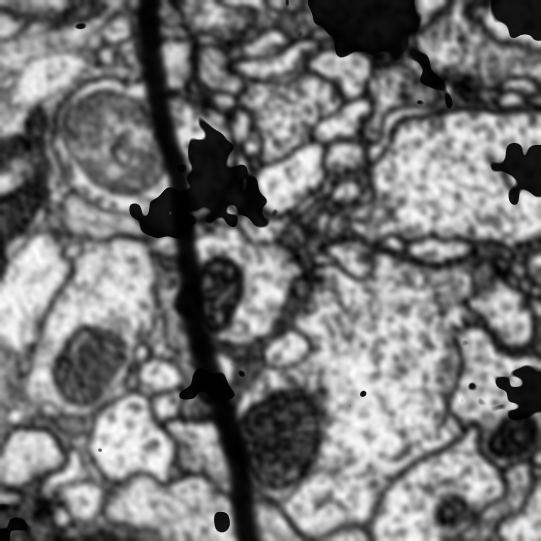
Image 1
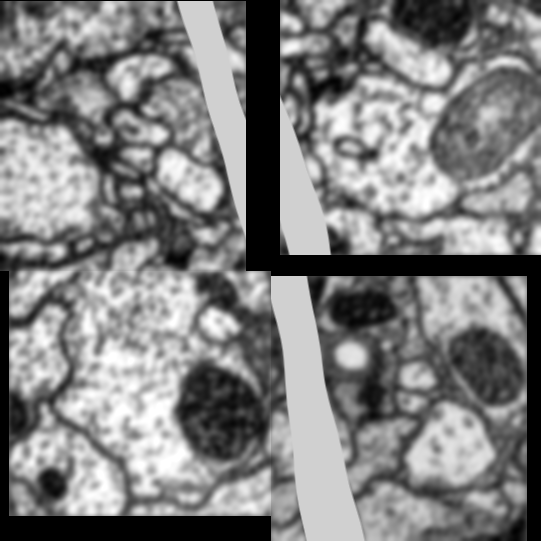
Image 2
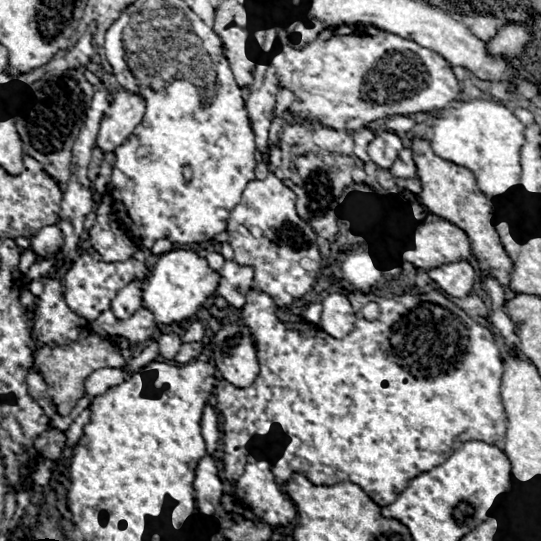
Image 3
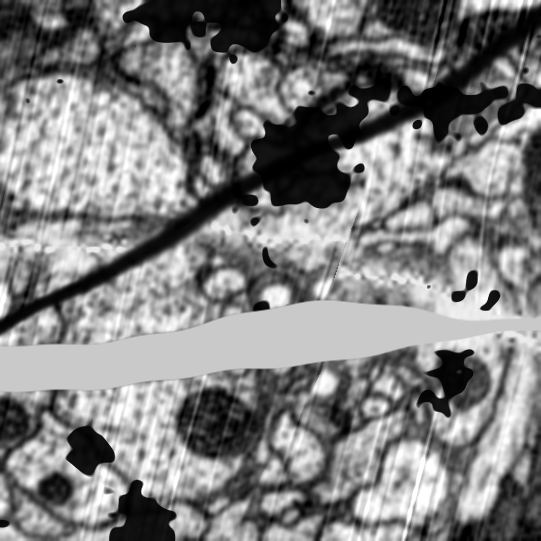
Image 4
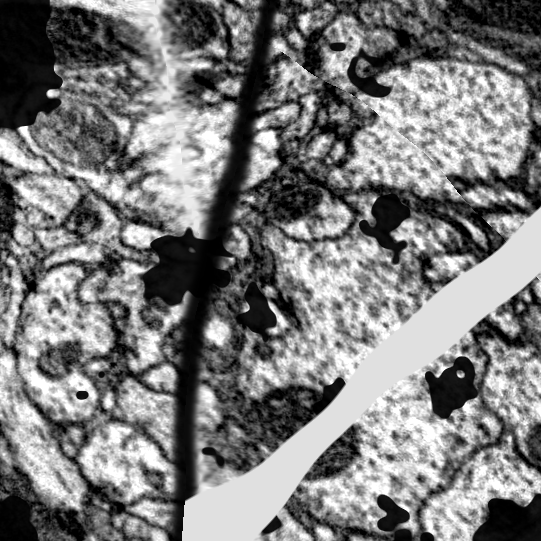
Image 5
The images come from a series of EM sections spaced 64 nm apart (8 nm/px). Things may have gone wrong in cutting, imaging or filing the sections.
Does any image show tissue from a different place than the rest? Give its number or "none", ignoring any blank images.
none

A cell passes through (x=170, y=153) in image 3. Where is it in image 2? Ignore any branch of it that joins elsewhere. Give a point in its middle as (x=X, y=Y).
(x=396, y=123)

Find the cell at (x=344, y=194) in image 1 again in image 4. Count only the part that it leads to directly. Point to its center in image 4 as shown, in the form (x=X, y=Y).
(x=213, y=172)

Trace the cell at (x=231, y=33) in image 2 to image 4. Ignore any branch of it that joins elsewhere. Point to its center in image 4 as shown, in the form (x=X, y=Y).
(x=293, y=30)

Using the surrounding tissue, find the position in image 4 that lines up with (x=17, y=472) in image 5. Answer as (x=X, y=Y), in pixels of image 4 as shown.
(x=508, y=498)

